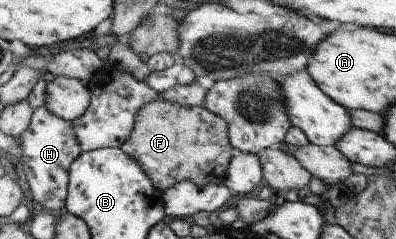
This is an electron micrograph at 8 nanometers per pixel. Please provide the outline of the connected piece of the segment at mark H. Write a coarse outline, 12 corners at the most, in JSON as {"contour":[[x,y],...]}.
{"contour":[[38,107],[19,135],[30,195],[64,210],[82,153],[74,121]]}

